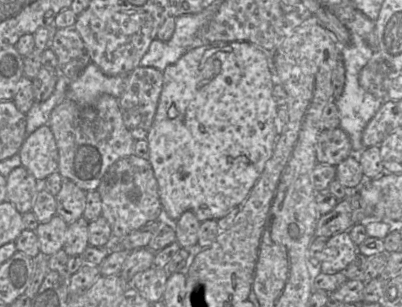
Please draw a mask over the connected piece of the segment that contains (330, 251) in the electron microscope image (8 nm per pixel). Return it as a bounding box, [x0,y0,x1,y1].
[317,231,358,272]

